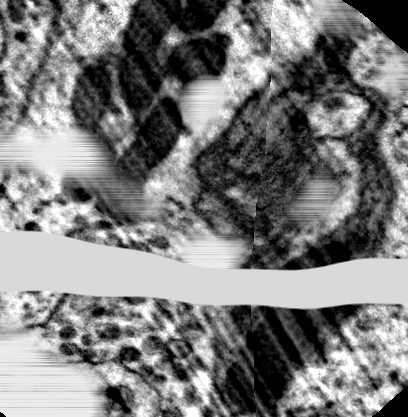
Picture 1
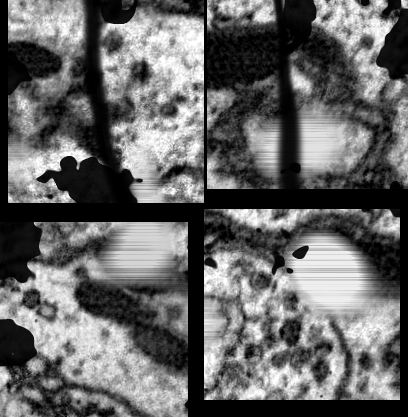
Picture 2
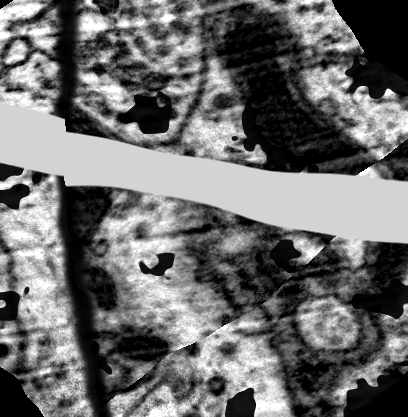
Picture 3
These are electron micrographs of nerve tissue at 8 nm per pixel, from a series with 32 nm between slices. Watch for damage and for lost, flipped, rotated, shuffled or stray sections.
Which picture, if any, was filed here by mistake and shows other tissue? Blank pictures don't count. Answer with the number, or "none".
none

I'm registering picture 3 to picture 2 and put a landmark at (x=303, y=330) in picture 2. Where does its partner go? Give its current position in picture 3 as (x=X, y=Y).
(x=167, y=88)

